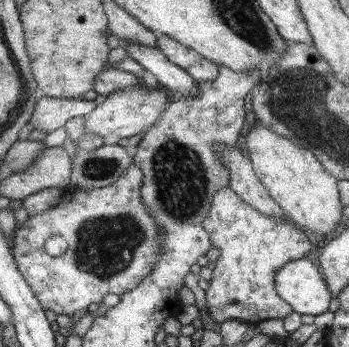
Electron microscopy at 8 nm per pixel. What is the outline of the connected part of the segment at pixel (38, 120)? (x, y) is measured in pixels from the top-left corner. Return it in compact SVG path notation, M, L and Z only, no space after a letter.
M39 96L29 120L30 129L44 132L44 134L51 133L62 128L72 117L85 117L91 113L96 104L102 103L104 99L104 96L98 96L92 101L85 101L82 98L64 99Z

